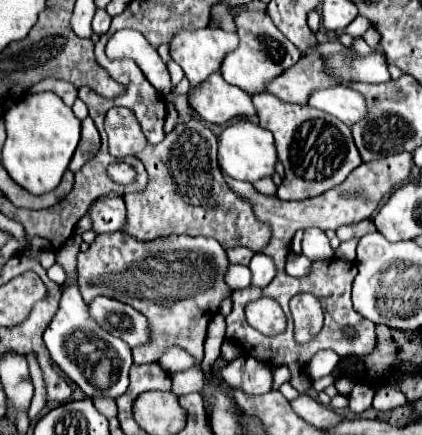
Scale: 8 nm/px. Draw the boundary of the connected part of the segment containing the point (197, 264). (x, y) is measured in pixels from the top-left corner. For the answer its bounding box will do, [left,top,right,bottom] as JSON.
[77,232,231,364]

